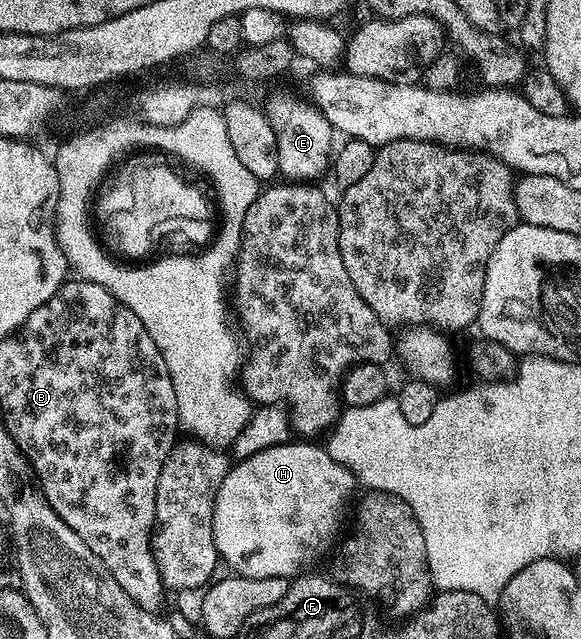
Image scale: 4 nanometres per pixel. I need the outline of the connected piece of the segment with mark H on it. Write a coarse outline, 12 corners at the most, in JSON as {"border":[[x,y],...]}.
{"border":[[323,445],[241,458],[214,504],[239,577],[333,549],[358,483]]}

